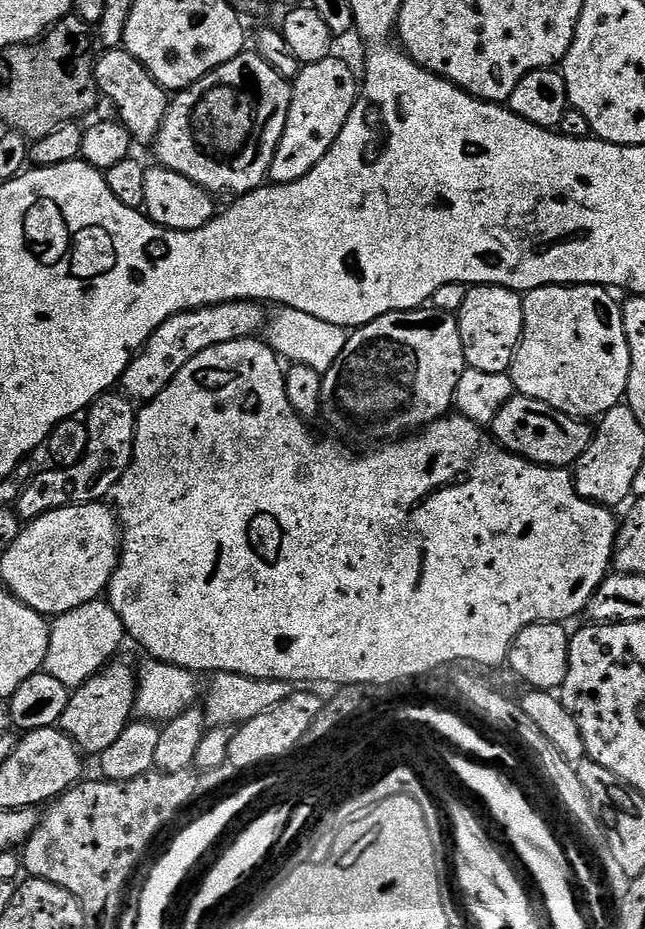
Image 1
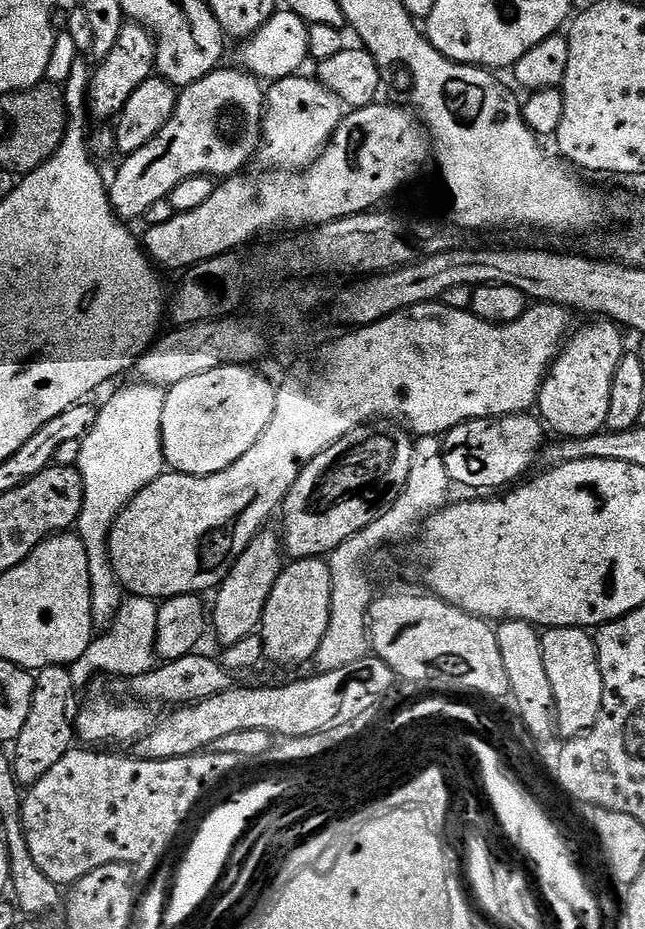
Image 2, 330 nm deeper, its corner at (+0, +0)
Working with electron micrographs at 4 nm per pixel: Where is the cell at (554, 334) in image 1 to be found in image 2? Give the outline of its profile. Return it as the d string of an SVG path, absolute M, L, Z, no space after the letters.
M600 318L597 324L588 324L580 333L573 335L561 347L559 356L552 361L548 375L544 378L544 385L540 387L538 397L538 416L549 429L556 431L555 435L560 438L586 438L599 432L605 431L610 414L610 390L614 386L614 374L620 365L620 359L626 354L624 348L625 333L613 321Z

